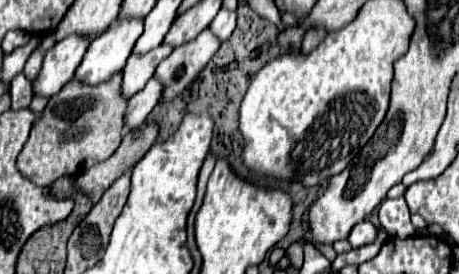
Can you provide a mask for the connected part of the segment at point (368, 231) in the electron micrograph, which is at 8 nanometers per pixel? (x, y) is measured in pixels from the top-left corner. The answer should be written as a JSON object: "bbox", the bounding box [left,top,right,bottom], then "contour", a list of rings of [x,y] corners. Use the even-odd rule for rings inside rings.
{"bbox":[348,220,378,248],"contour":[[[364,220],[352,228],[348,242],[352,244],[352,248],[360,248],[360,246],[372,244],[376,238],[378,238],[378,228],[370,220]]]}

